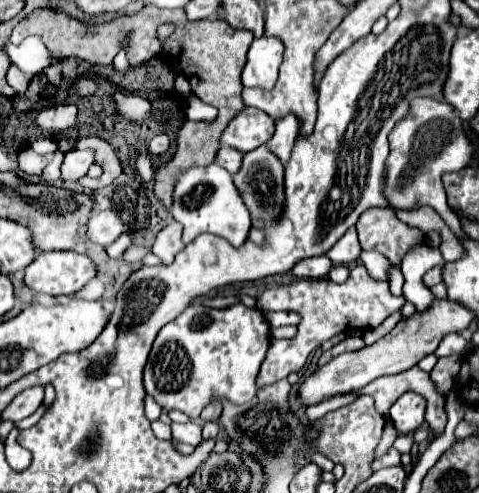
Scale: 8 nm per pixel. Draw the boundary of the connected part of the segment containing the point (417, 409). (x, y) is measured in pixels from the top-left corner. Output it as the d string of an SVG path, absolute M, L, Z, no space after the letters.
M404 393L390 409L390 417L394 421L394 427L408 435L414 433L424 423L424 411L426 411L426 399L418 393Z

